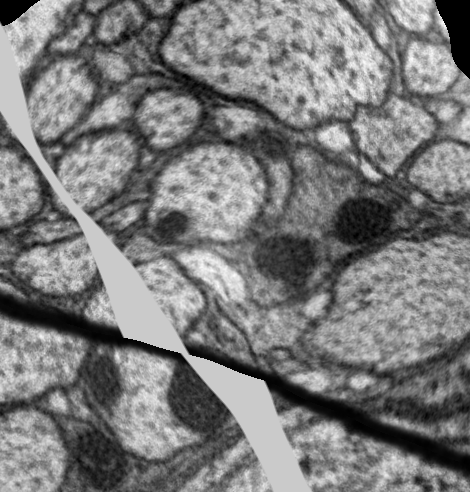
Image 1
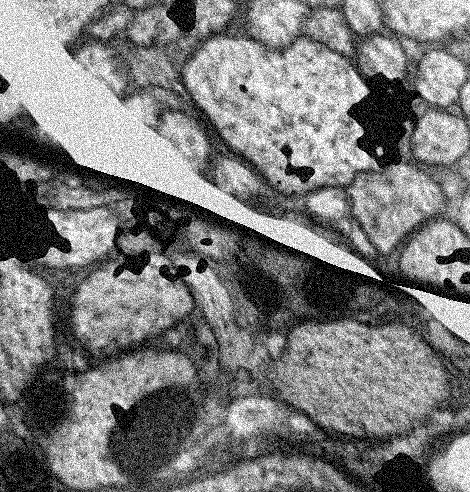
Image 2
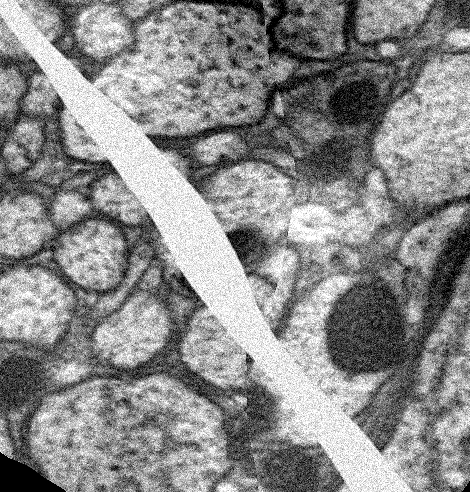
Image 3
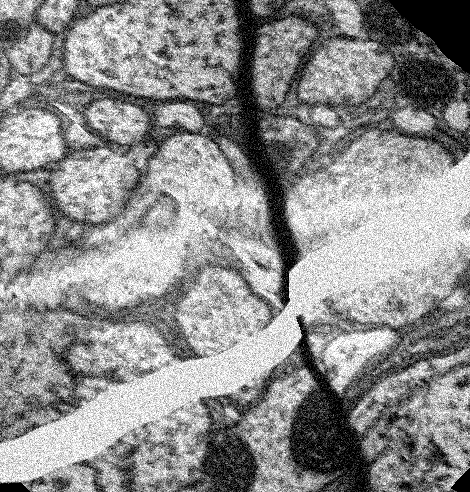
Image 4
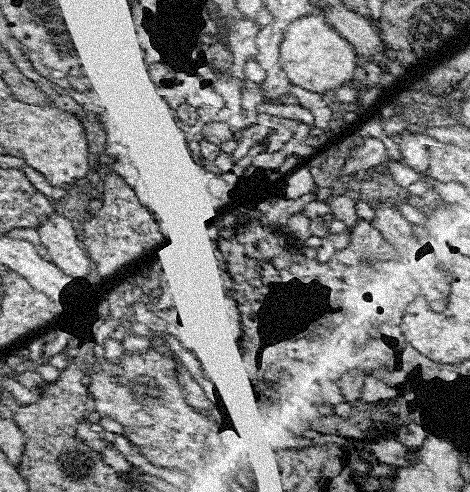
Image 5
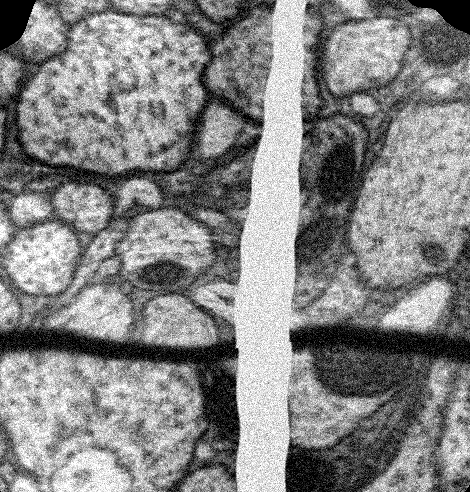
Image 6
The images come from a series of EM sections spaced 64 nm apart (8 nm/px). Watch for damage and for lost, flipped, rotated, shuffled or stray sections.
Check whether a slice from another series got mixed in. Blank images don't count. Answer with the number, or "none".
5

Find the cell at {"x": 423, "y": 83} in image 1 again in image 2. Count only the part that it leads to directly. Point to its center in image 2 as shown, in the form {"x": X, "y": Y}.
{"x": 439, "y": 139}

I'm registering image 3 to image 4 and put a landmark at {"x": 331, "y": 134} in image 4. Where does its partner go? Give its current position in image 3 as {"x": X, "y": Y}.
{"x": 402, "y": 62}

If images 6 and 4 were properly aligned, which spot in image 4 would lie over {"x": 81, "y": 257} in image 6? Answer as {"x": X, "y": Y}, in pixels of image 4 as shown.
{"x": 139, "y": 184}

